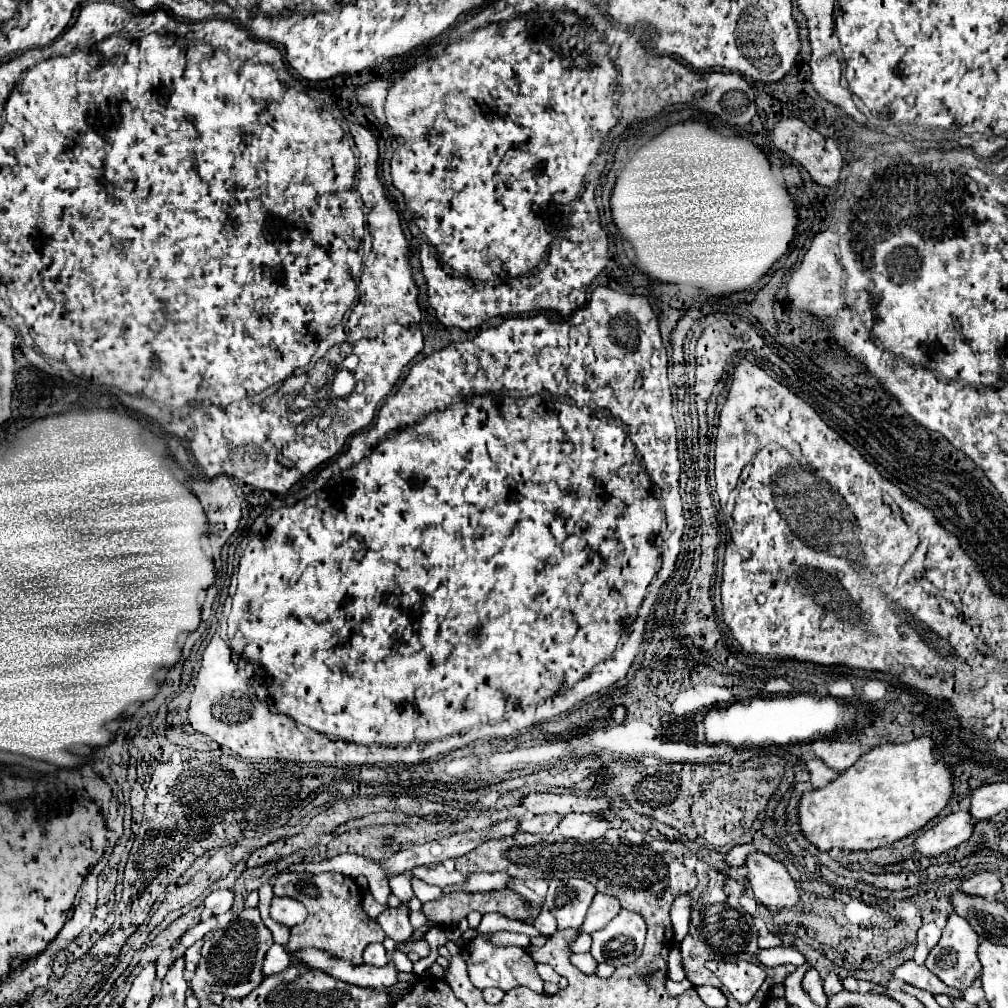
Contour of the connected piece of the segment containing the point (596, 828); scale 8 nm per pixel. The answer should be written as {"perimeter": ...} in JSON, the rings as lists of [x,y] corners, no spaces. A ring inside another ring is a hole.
{"perimeter":[[[570,813],[558,825],[558,831],[564,837],[572,837],[578,841],[600,839],[610,829],[612,829],[612,825],[604,817],[604,813]]]}

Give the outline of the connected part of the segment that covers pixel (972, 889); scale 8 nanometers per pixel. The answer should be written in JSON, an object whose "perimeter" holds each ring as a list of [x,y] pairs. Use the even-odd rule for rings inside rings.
{"perimeter":[[[978,873],[962,883],[960,891],[968,895],[980,895],[986,899],[994,899],[996,893],[1002,889],[1002,881],[994,873]]]}

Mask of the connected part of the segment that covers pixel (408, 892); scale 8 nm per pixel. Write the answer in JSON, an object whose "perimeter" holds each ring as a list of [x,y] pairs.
{"perimeter":[[[406,873],[396,875],[396,879],[390,879],[390,889],[392,893],[396,893],[396,897],[400,897],[402,901],[410,901],[414,897],[412,887],[410,887],[410,879],[406,877]]]}

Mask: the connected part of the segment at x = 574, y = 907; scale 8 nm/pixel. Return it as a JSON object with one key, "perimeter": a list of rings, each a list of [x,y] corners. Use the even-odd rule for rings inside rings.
{"perimeter":[[[586,879],[550,881],[546,905],[556,917],[558,929],[580,929],[594,895],[596,887]]]}

